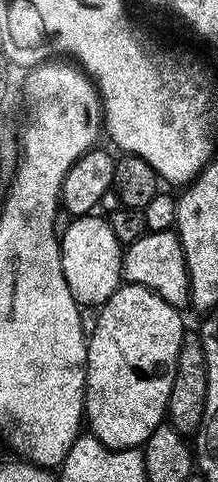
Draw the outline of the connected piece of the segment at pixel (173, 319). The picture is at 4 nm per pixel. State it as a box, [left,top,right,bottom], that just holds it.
[84,282,187,448]

